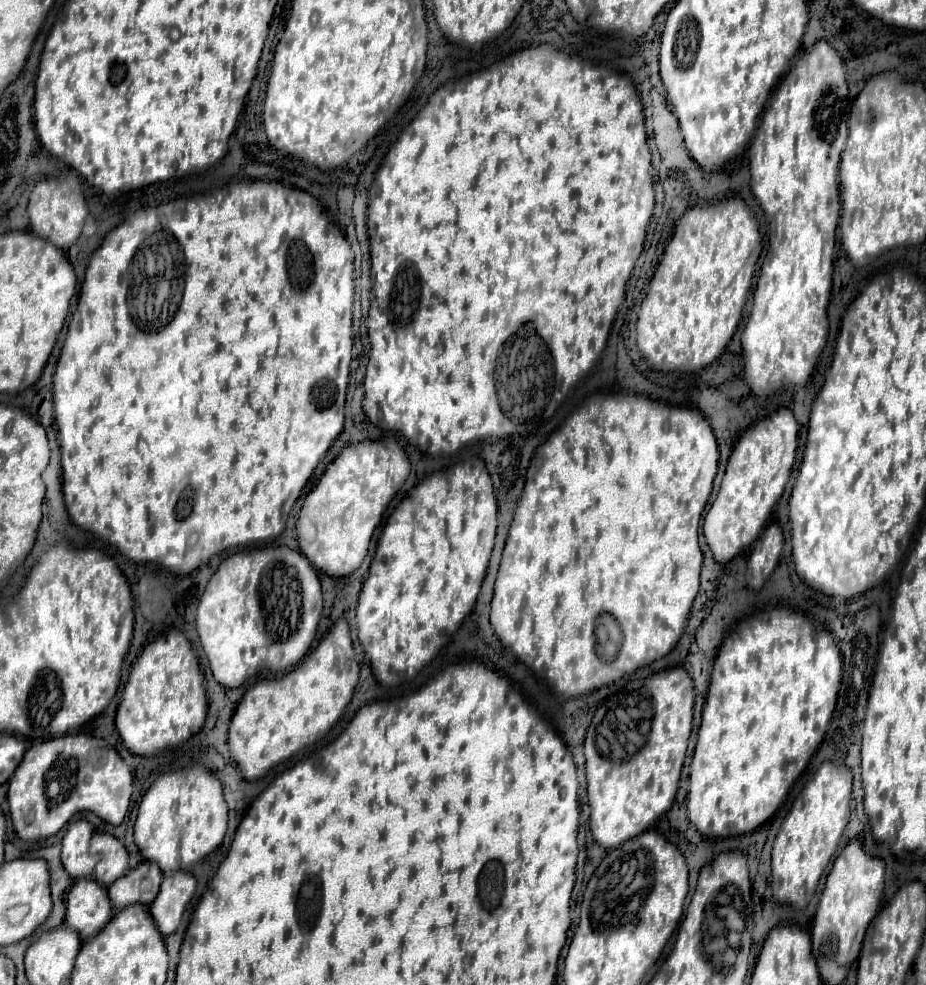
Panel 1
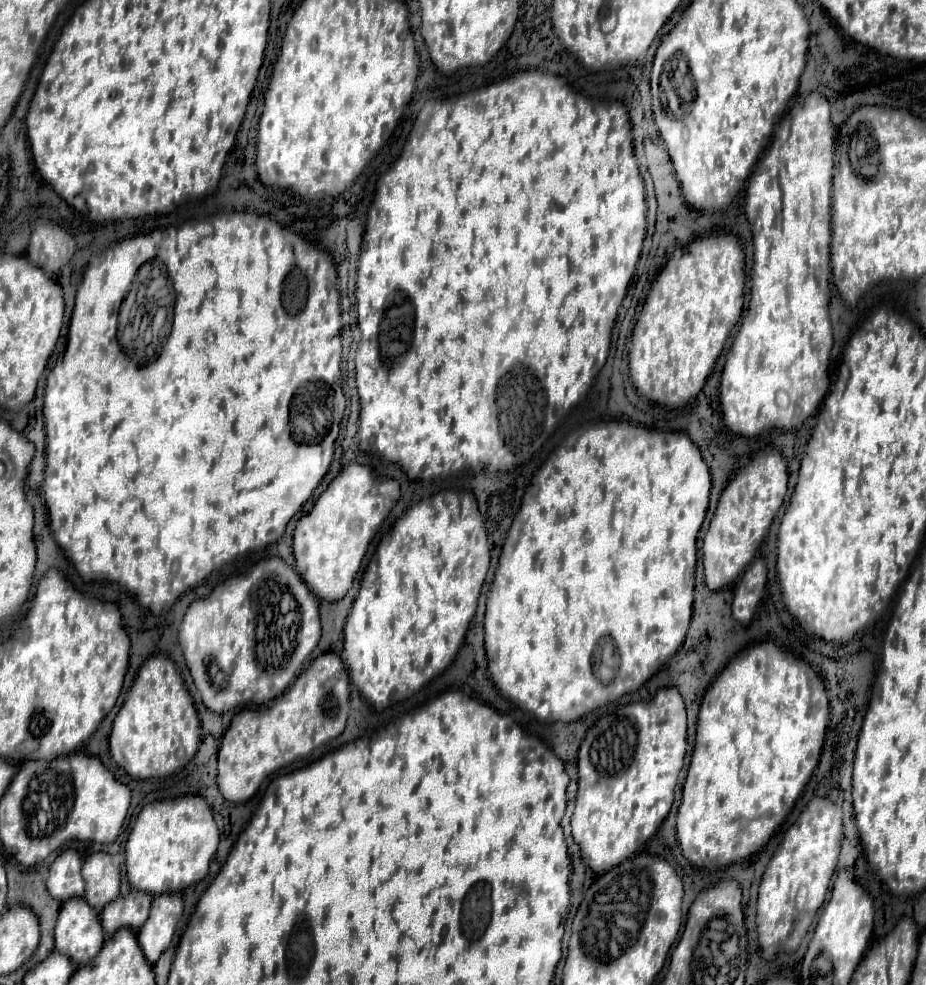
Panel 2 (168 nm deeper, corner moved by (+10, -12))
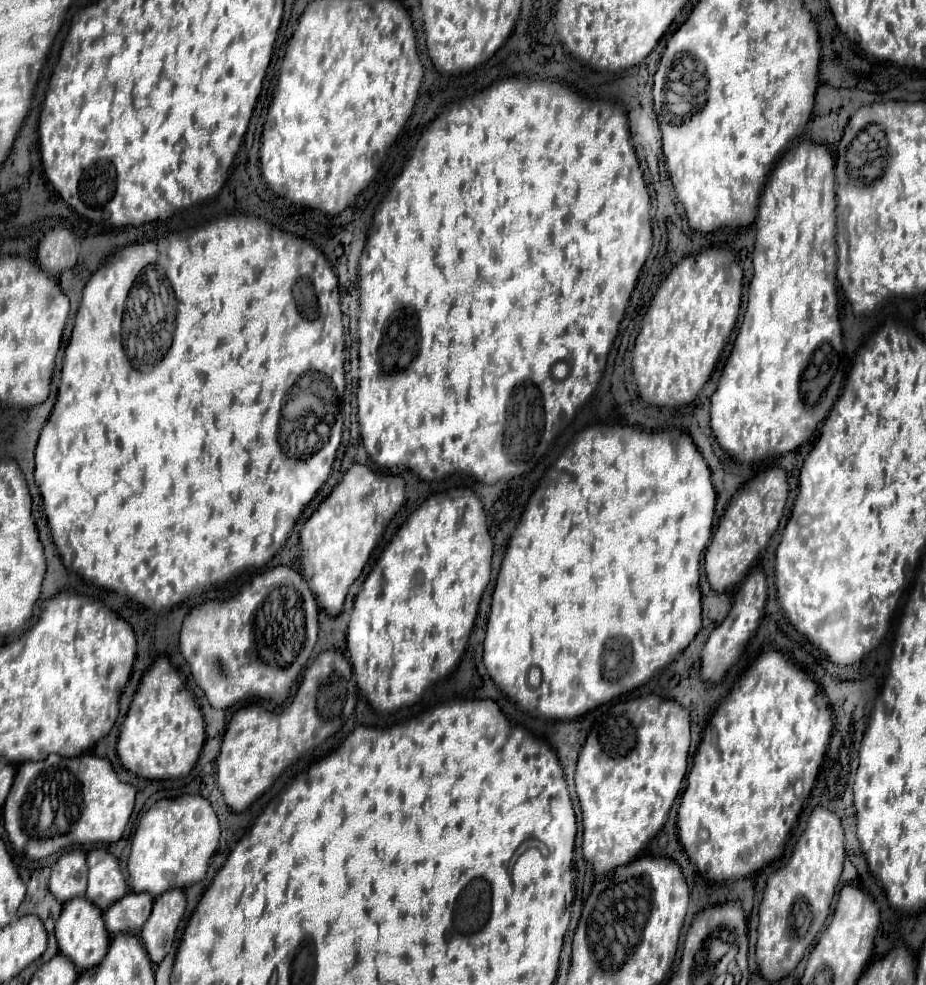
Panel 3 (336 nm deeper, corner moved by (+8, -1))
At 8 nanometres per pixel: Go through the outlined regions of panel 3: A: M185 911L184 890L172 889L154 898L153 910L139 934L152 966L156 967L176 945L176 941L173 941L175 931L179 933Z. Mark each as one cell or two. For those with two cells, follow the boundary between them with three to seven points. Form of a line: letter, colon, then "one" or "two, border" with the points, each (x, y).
A: one

